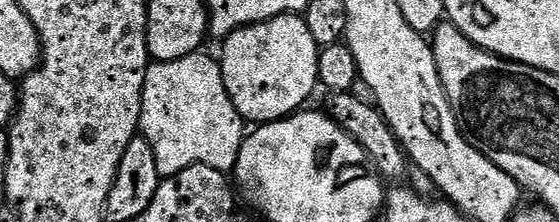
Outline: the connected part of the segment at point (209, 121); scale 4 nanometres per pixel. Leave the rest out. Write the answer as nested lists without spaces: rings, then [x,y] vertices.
[[[206,53],[188,55],[179,61],[150,62],[143,85],[140,138],[155,149],[155,165],[163,177],[183,173],[195,165],[207,165],[216,171],[232,172],[237,166],[239,149],[247,138],[247,123],[235,109],[223,81],[220,62]]]

